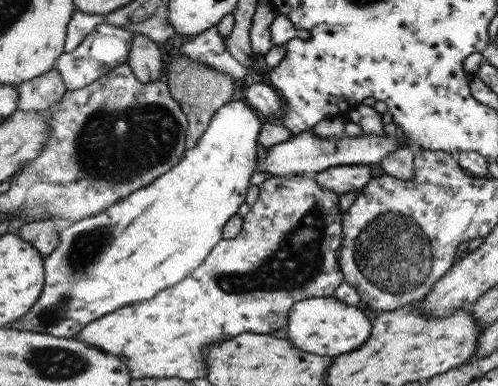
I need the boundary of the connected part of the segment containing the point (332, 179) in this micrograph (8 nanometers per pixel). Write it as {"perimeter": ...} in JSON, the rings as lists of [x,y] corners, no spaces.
{"perimeter":[[[369,164],[341,165],[325,169],[324,172],[316,172],[313,176],[322,188],[345,194],[364,188],[373,179],[372,173],[375,170],[376,167]]]}

